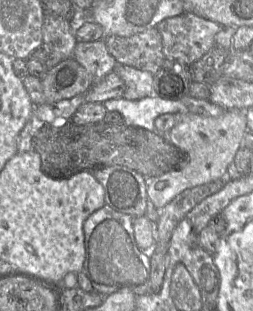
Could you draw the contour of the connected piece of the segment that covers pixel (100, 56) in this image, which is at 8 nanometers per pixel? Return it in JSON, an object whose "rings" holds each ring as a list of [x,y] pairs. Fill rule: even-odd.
{"rings":[[[104,40],[94,42],[78,41],[73,57],[81,64],[92,78],[92,86],[113,72],[118,63],[109,53]]]}

